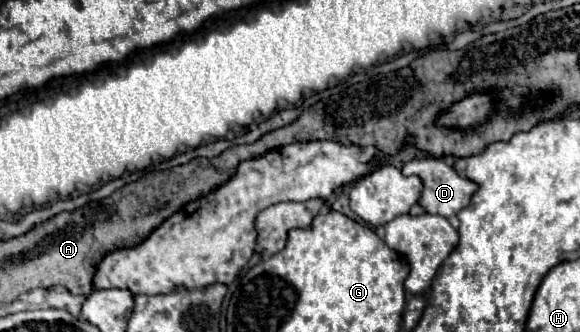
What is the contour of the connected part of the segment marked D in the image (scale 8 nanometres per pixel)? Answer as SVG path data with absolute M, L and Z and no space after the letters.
M422 158L422 160L410 160L404 164L402 168L404 176L418 176L424 184L422 196L418 200L418 204L428 212L428 214L440 214L444 218L454 218L462 208L466 208L466 204L470 204L472 194L476 192L476 184L468 178L462 178L456 174L456 170L452 166L446 166L440 158Z

